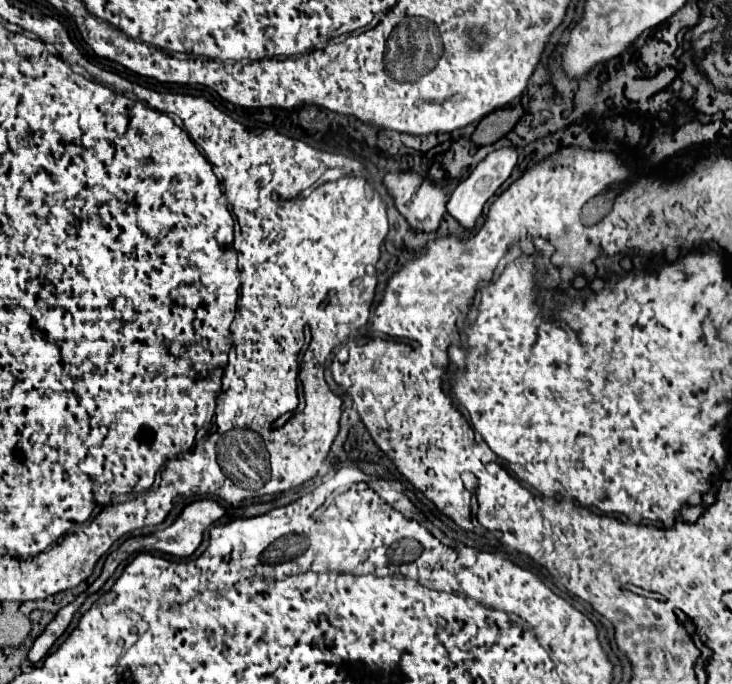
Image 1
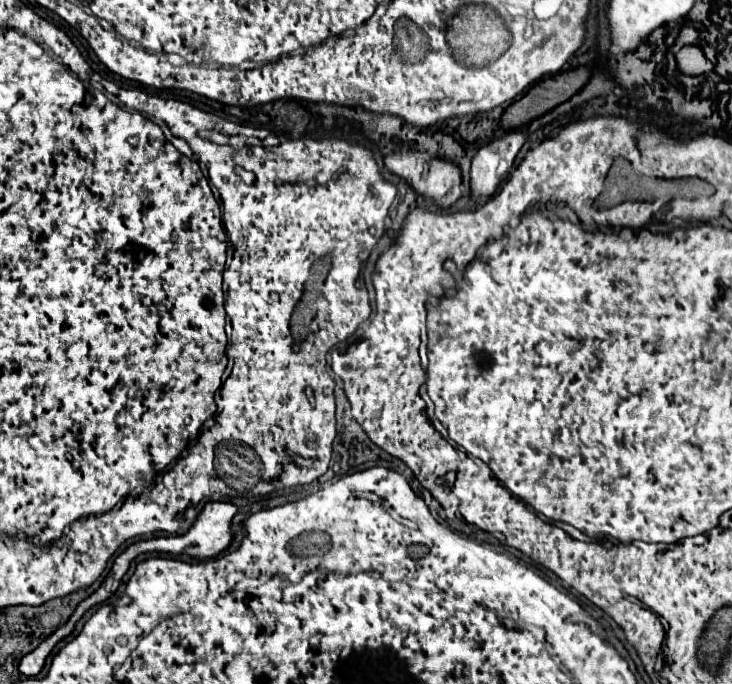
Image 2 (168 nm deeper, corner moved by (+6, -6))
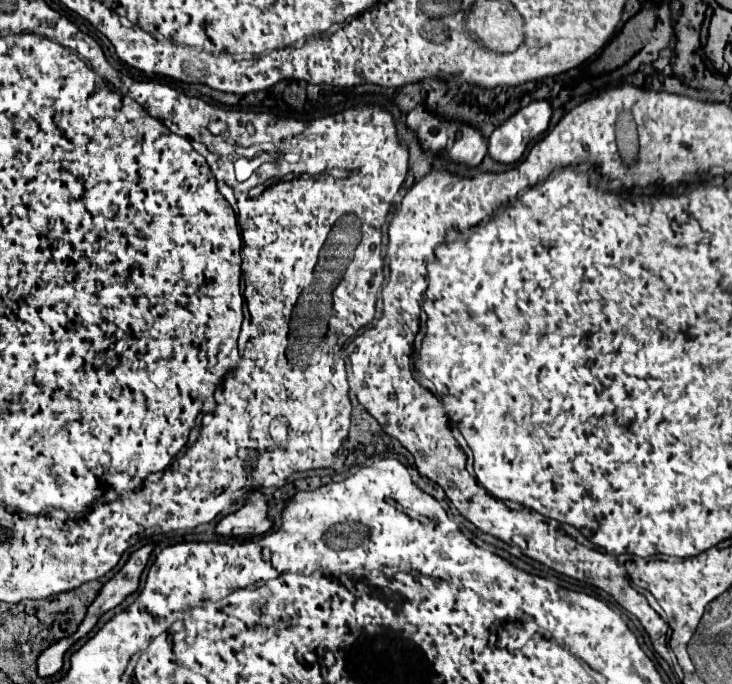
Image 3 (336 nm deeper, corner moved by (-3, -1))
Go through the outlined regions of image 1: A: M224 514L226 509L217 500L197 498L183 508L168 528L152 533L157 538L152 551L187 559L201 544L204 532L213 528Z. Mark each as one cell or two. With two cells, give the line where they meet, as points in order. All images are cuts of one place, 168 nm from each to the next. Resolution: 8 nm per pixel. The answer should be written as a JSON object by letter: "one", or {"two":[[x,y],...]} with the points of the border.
{"A":"one"}

